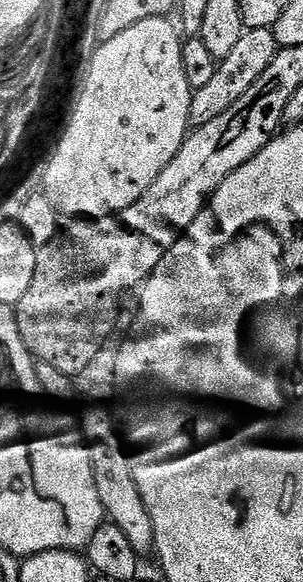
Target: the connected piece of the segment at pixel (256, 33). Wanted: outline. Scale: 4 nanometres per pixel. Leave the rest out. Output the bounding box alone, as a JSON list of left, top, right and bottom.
[190,28,278,128]

